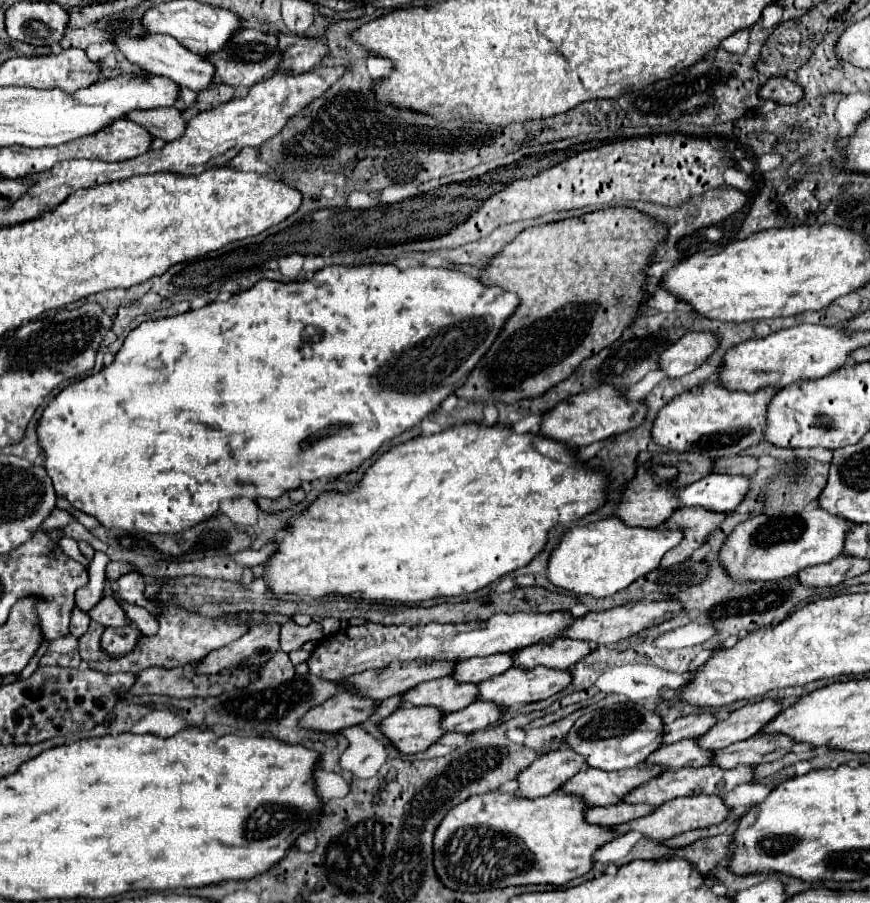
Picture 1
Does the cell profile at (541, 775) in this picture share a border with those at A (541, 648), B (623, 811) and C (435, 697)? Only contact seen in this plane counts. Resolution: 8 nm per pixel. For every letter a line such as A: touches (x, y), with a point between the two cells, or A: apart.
A: apart
B: apart
C: apart

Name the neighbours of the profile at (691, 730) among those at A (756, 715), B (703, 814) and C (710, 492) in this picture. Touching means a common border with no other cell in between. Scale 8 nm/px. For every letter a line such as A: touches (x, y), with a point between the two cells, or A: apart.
A: touches (708, 730)
B: apart
C: apart

